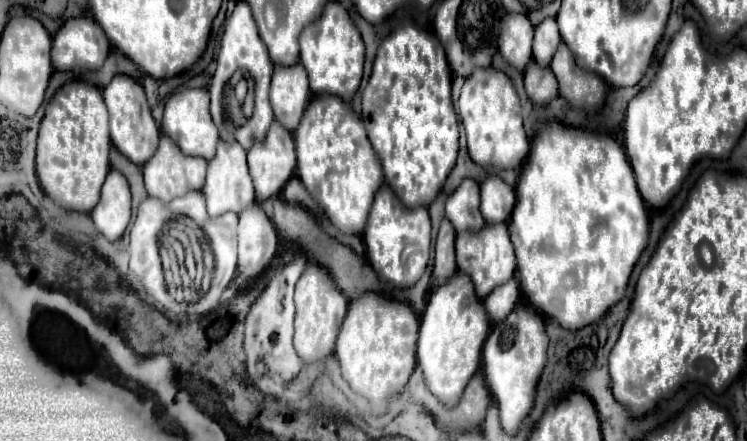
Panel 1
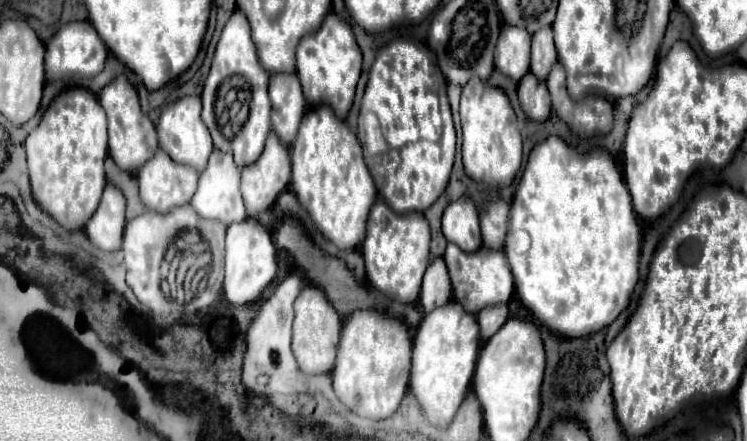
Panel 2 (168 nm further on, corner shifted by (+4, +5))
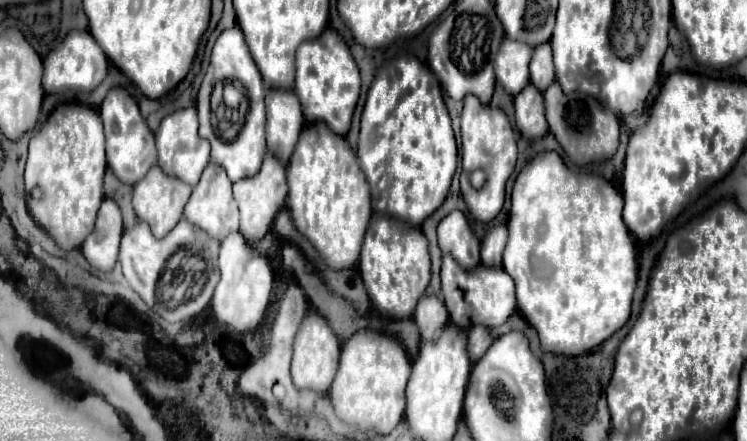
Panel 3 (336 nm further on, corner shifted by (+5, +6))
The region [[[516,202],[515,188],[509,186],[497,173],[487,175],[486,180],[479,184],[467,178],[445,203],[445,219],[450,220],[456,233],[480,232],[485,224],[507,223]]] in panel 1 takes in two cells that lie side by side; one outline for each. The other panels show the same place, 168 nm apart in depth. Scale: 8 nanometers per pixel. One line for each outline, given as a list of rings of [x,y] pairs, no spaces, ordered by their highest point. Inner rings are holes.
[[[491,173],[480,184],[480,195],[485,224],[507,223],[516,202],[515,188]]]
[[[467,178],[445,203],[445,219],[450,220],[456,233],[480,232],[485,221],[481,214],[480,184]]]

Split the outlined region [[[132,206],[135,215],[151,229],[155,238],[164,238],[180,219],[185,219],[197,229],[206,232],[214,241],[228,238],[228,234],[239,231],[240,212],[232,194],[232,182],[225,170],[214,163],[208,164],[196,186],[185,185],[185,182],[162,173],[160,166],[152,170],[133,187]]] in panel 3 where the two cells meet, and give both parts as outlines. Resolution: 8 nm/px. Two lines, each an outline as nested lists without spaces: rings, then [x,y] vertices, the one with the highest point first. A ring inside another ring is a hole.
[[[214,163],[205,167],[198,184],[192,187],[192,194],[184,208],[183,219],[206,232],[214,241],[225,240],[228,234],[239,231],[240,212],[233,198],[232,182],[229,181],[225,170]]]
[[[155,165],[133,187],[132,206],[137,218],[143,220],[150,227],[155,238],[161,239],[173,230],[175,225],[183,218],[184,208],[191,194],[191,186],[185,185],[185,182],[180,182],[177,178],[162,173],[160,166]]]

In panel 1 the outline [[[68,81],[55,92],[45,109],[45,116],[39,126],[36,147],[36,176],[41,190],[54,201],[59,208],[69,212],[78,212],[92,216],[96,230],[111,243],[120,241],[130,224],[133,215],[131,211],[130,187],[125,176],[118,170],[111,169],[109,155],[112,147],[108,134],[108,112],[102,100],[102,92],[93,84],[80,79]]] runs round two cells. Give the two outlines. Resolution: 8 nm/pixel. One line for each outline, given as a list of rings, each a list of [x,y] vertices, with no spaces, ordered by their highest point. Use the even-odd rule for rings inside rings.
[[[80,79],[68,81],[55,92],[39,126],[36,147],[36,176],[41,190],[59,208],[88,214],[98,205],[107,174],[112,142],[108,134],[108,112],[102,92]]]
[[[110,170],[101,189],[100,201],[90,212],[96,230],[111,243],[120,241],[130,224],[131,211],[130,187],[125,176],[118,170]]]

